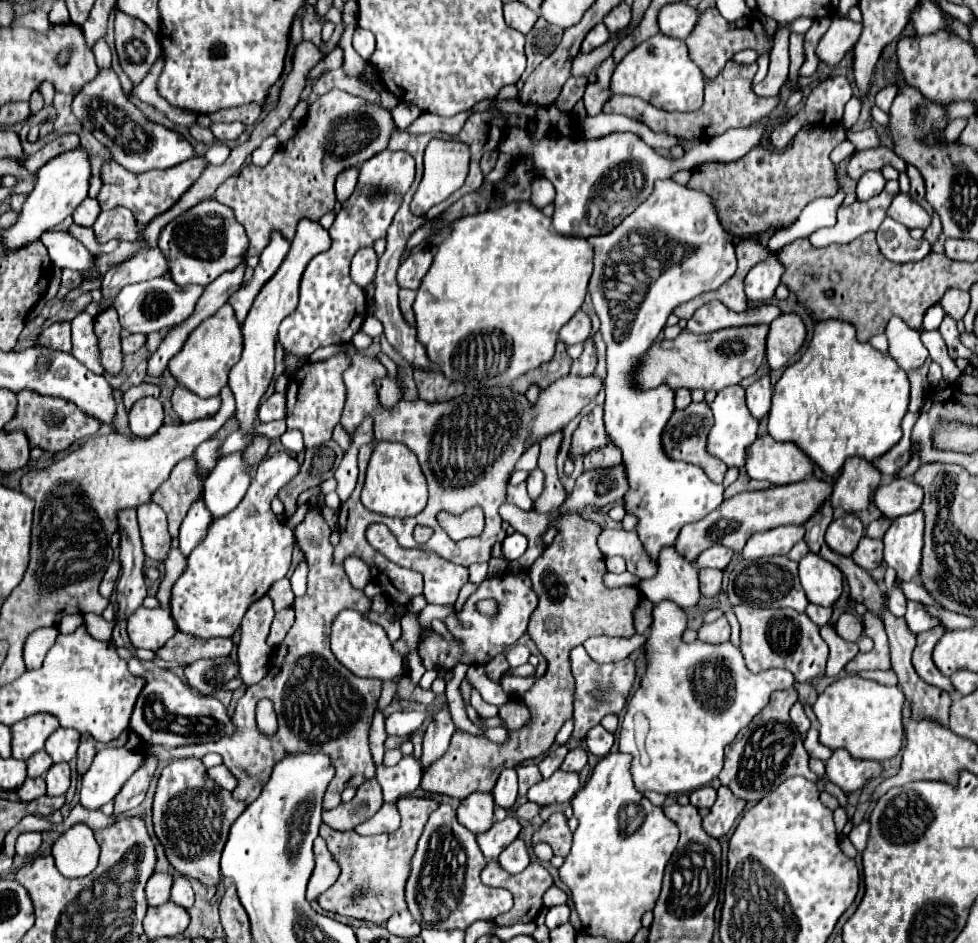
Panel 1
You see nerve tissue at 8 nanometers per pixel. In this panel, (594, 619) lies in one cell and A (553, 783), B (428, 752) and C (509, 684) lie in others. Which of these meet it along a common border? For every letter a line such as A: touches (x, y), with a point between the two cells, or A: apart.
A: apart
B: touches (443, 754)
C: touches (529, 688)

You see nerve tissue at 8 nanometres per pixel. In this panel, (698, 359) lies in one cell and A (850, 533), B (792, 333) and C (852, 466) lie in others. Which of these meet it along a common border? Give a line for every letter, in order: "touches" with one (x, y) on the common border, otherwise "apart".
A: apart
B: touches (765, 345)
C: apart

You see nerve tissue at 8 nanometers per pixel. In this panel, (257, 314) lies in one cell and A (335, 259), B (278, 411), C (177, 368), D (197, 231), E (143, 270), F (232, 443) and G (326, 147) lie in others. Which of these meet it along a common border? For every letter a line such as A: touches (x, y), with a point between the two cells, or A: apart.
A: touches (301, 278)
B: touches (257, 414)
C: touches (239, 358)
D: apart
E: apart
F: touches (243, 432)
G: touches (299, 220)

